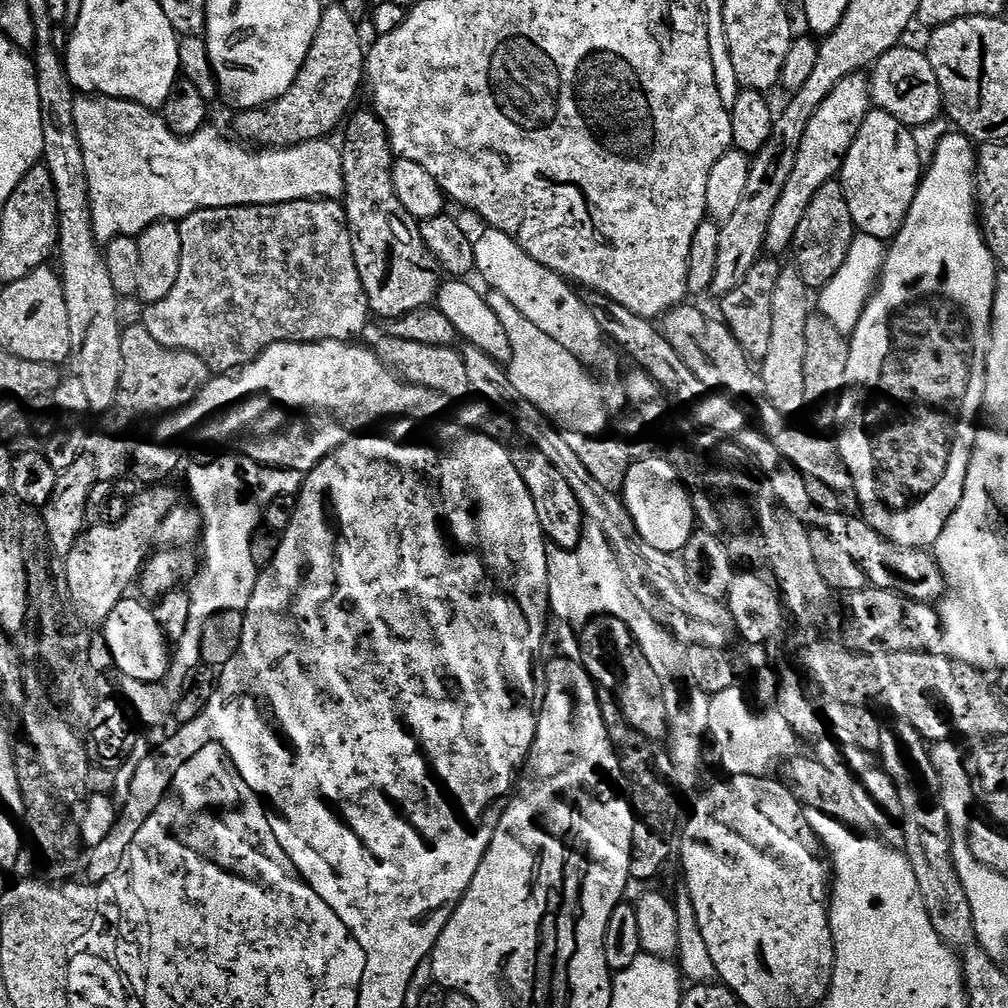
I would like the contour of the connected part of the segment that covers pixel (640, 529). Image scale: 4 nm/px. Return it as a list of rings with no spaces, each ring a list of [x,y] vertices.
[[[647,458],[635,461],[625,471],[622,499],[630,518],[634,522],[636,532],[654,550],[683,553],[686,542],[697,527],[696,515],[692,512],[692,497],[689,489],[684,489],[676,481],[677,469],[669,460]]]

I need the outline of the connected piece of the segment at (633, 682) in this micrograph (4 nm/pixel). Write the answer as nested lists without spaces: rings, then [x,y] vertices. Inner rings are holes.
[[[597,617],[583,625],[579,637],[579,663],[583,664],[588,675],[600,688],[614,694],[629,726],[650,741],[663,741],[668,734],[664,694],[660,690],[654,670],[650,670],[650,662],[646,662],[628,627],[612,617]]]

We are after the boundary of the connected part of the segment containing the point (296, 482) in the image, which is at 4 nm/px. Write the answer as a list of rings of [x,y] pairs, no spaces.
[[[241,454],[224,456],[213,464],[196,464],[189,470],[188,496],[200,514],[204,561],[200,564],[196,581],[190,585],[190,622],[186,634],[175,641],[171,653],[166,679],[169,689],[183,689],[189,683],[188,675],[196,667],[201,667],[202,630],[206,630],[206,624],[223,612],[244,612],[247,609],[258,575],[254,558],[250,558],[252,536],[261,527],[267,508],[281,498],[295,497],[304,484],[304,478],[303,472],[270,468]]]

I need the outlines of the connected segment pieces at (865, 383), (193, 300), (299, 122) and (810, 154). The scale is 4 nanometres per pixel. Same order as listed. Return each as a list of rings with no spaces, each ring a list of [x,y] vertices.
[[[959,130],[949,131],[947,136],[938,142],[936,153],[930,157],[929,166],[923,173],[920,189],[914,194],[914,202],[900,227],[897,236],[893,236],[886,248],[884,268],[880,271],[878,283],[864,307],[858,326],[850,334],[848,349],[850,358],[846,362],[846,382],[844,391],[838,397],[836,406],[836,424],[840,428],[838,447],[840,456],[848,468],[850,478],[854,482],[854,500],[860,503],[859,515],[872,529],[889,543],[898,548],[931,549],[938,542],[946,522],[958,510],[958,502],[962,502],[962,494],[966,486],[966,474],[972,457],[972,447],[976,444],[976,415],[982,412],[984,394],[984,366],[981,357],[976,357],[976,348],[980,354],[987,353],[992,330],[992,307],[996,293],[996,277],[998,265],[992,257],[984,233],[978,223],[978,205],[976,203],[976,161],[977,149]]]
[[[295,200],[294,202],[282,202],[281,204],[251,204],[250,206],[238,206],[237,208],[199,208],[196,212],[179,221],[180,233],[182,234],[182,266],[178,269],[178,282],[174,282],[174,290],[170,290],[170,294],[166,294],[166,298],[162,298],[162,302],[154,302],[147,305],[143,310],[142,323],[146,326],[146,330],[150,330],[151,336],[162,342],[162,346],[167,348],[178,348],[183,352],[190,354],[198,354],[198,358],[202,358],[202,362],[206,362],[209,369],[216,374],[227,374],[235,369],[244,367],[252,360],[259,358],[260,353],[264,349],[269,348],[272,344],[281,344],[282,342],[314,342],[315,340],[346,340],[351,341],[364,327],[368,324],[368,316],[370,317],[370,309],[368,307],[368,299],[364,293],[362,286],[362,278],[358,274],[358,266],[354,262],[354,250],[352,249],[352,235],[348,229],[348,220],[344,217],[344,206],[340,200]]]
[[[334,2],[320,13],[318,34],[314,34],[314,42],[310,46],[310,54],[306,54],[306,62],[302,70],[298,70],[298,78],[294,86],[275,104],[269,104],[259,110],[248,110],[243,113],[240,120],[240,132],[252,140],[271,142],[275,147],[286,148],[311,140],[323,140],[329,137],[336,126],[349,115],[348,107],[356,100],[356,91],[366,78],[366,44],[360,41],[361,25],[346,12],[340,2]]]
[[[856,72],[850,78],[842,78],[842,82],[838,82],[838,86],[834,86],[822,101],[822,106],[814,110],[814,118],[810,118],[810,126],[806,126],[806,134],[802,134],[802,146],[798,146],[794,171],[770,214],[770,226],[766,226],[764,252],[769,257],[779,257],[779,252],[787,253],[791,249],[798,226],[802,226],[802,218],[806,218],[810,202],[814,202],[814,194],[818,194],[826,182],[839,177],[846,154],[873,108],[869,77],[864,72]]]

